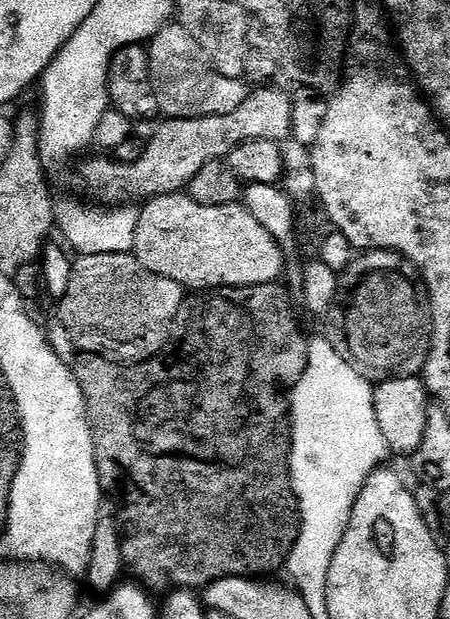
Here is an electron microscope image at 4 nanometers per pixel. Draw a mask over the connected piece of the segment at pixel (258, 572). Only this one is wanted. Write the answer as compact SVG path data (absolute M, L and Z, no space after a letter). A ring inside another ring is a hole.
M269 282L259 286L222 286L218 290L191 293L183 297L180 312L176 312L176 320L170 329L170 338L155 358L146 362L123 364L109 362L95 354L79 353L72 363L74 375L80 384L80 392L84 392L96 468L102 488L116 503L118 524L122 532L124 567L139 578L135 579L147 591L205 588L224 577L261 579L263 576L274 576L272 574L285 567L296 544L300 519L298 497L294 495L294 485L290 479L290 396L300 376L304 376L310 348L307 335L302 335L302 326L294 315L294 306L290 303L291 291L283 286L278 282Z

